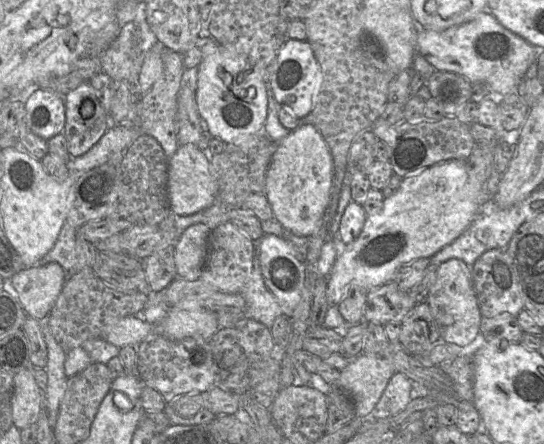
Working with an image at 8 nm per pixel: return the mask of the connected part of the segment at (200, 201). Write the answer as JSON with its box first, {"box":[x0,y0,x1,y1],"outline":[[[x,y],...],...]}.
{"box":[167,144,217,216],"outline":[[[194,144],[179,146],[177,151],[168,159],[167,194],[171,211],[177,216],[186,216],[200,212],[215,200],[217,182],[210,172],[207,150],[201,150]]]}

